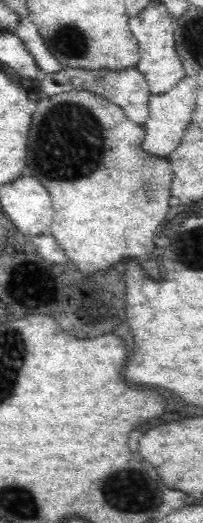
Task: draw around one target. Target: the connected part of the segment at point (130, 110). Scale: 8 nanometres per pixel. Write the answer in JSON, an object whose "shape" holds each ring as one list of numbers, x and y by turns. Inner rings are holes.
{"shape":[[63,67,57,74,46,75,42,79,42,92,48,96,66,92,66,90,88,90,98,96,104,96,108,100,115,102,126,116,136,124,143,125,149,114,149,98,151,95,147,80,137,72,135,67,122,68,123,70,114,71,107,68,98,68,99,70,87,70,86,68]]}

